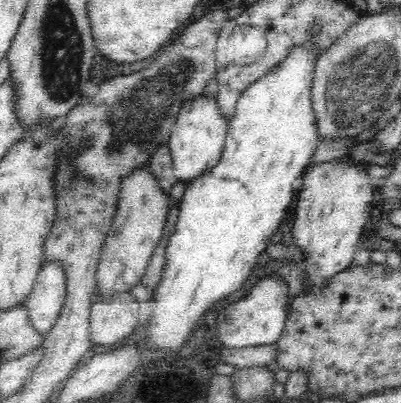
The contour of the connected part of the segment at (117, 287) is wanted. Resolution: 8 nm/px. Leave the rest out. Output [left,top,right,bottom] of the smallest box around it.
[91,169,169,306]

